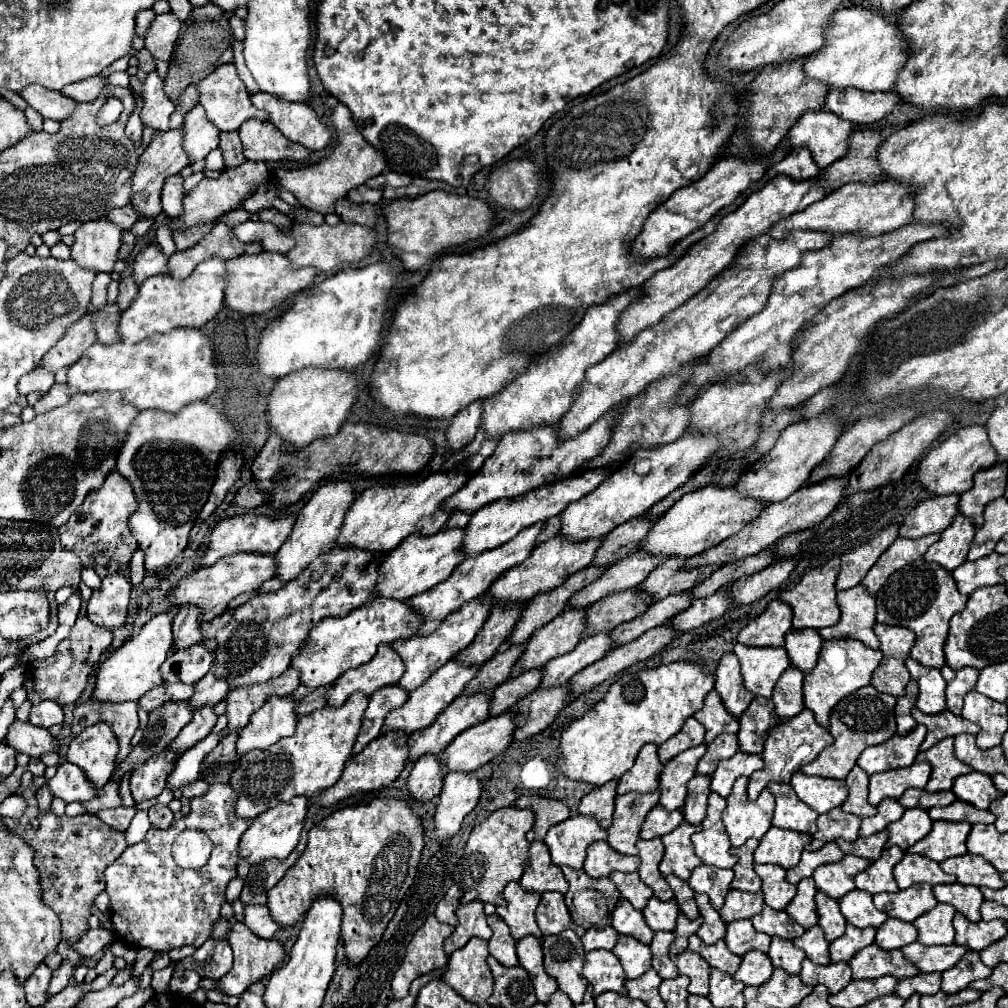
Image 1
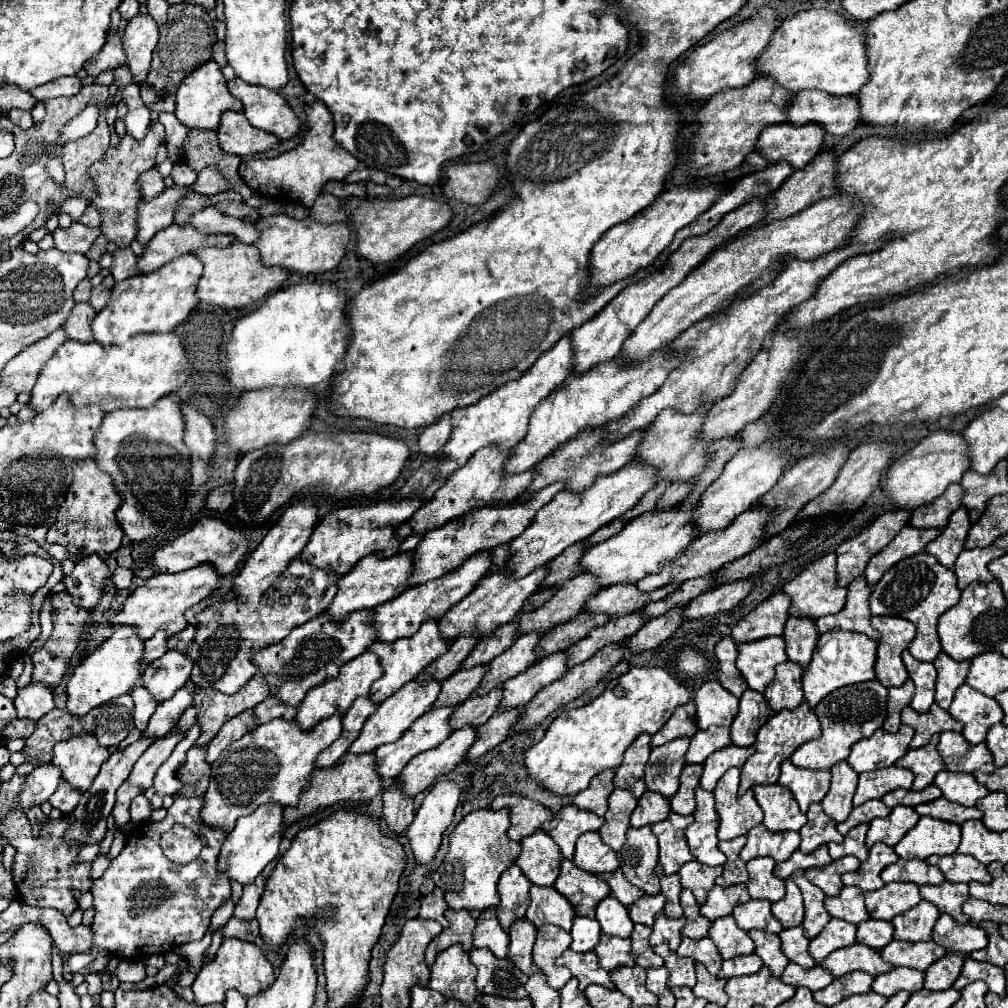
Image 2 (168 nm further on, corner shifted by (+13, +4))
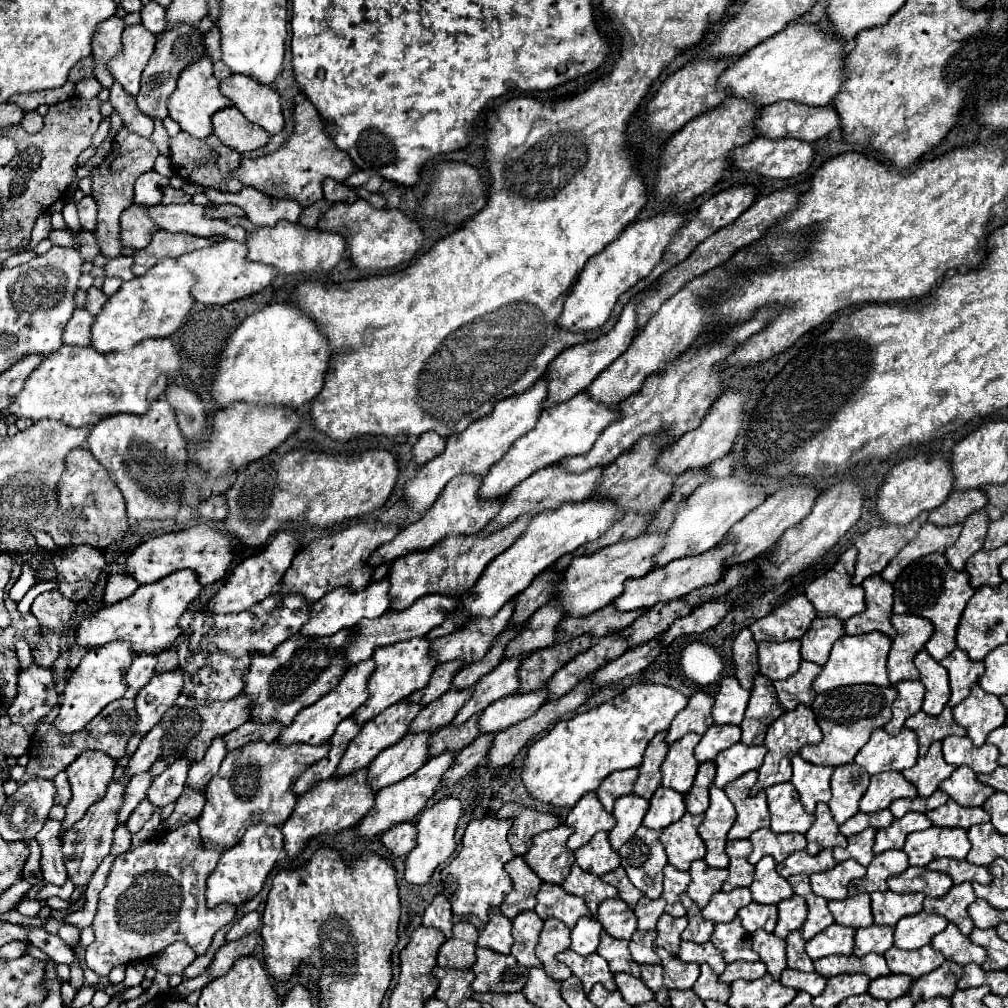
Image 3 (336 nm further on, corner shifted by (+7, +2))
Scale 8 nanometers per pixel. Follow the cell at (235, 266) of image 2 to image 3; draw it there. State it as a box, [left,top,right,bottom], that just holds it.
[177,240,277,306]

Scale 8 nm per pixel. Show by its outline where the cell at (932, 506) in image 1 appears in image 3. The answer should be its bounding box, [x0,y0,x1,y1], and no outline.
[929,490,987,526]

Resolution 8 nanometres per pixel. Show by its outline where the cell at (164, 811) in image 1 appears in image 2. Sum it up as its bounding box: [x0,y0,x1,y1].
[131,796,151,824]

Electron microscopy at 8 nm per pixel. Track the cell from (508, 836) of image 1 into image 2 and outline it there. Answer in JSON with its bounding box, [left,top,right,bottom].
[433,808,521,910]

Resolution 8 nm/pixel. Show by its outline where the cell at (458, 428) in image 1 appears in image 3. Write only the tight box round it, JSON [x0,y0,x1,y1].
[411,432,445,466]

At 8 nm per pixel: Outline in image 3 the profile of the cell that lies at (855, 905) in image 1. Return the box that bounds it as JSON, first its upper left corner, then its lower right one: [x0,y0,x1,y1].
[829,894,873,928]

